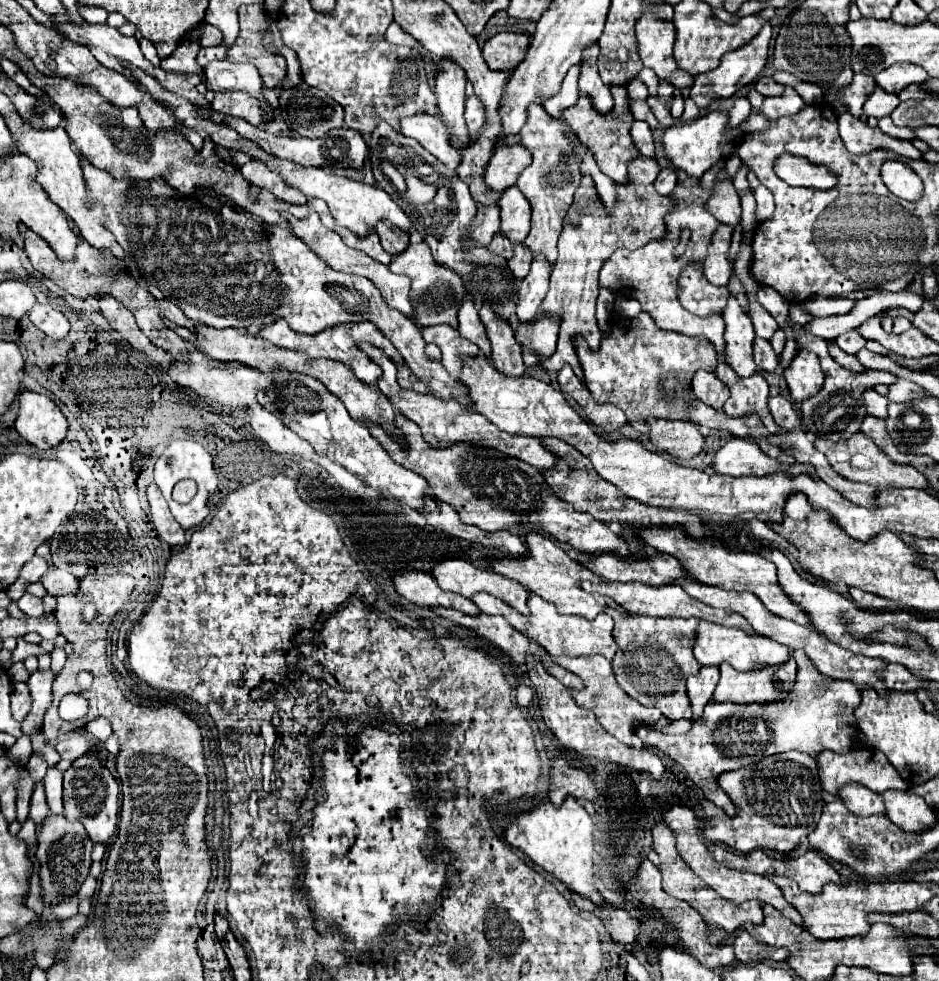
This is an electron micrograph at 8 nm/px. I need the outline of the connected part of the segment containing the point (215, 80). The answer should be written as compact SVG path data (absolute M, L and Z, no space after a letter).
M227 59L209 63L205 67L207 75L207 89L211 91L225 91L229 87L231 91L245 91L257 99L261 99L261 77L257 75L257 69L251 63L229 63Z

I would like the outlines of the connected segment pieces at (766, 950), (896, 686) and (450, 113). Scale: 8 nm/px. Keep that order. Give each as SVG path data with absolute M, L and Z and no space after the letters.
M745 929L739 931L737 939L733 941L735 945L735 955L737 961L741 963L757 963L757 961L765 961L765 959L773 959L773 961L785 961L789 957L787 949L779 949L779 947L771 947L765 943L757 943Z
M887 663L885 671L881 671L881 679L885 679L889 691L901 691L901 693L915 691L923 683L923 679L917 679L915 675L909 673L909 669L897 663Z
M439 59L437 67L439 67L439 73L435 83L435 95L441 109L441 119L453 133L451 143L457 149L463 149L469 145L469 139L471 139L463 119L467 77L465 77L465 71L457 67L457 63L453 63L451 59Z

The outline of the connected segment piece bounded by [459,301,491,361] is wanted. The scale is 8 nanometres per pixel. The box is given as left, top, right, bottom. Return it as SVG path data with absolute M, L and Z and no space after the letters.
M463 301L461 309L459 309L459 333L465 339L473 341L485 353L485 357L491 361L491 343L487 339L485 327L477 315L477 309L471 301Z

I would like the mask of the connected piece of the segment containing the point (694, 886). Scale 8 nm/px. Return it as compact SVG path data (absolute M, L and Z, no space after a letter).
M657 823L651 833L653 833L653 849L659 855L659 871L663 875L663 891L667 891L675 899L687 901L693 909L697 909L701 913L705 923L715 923L717 927L725 929L727 933L735 933L737 929L741 929L743 923L759 925L763 921L763 911L759 907L759 901L747 901L747 903L741 903L741 905L733 905L733 903L721 899L715 891L711 891L711 887L707 887L703 883L703 879L697 879L697 875L679 857L677 849L675 849L675 837L673 837L673 833L667 825Z

